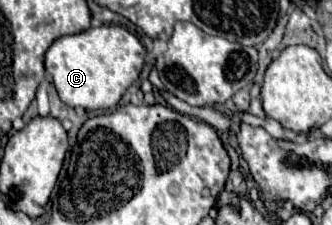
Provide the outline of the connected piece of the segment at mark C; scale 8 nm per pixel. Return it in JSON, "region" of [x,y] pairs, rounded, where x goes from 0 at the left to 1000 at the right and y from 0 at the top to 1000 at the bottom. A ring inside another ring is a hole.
{"region":[[[304,111],[166,173],[136,236],[136,307],[184,449],[208,476],[250,476],[256,493],[340,484],[383,387],[413,360],[437,244],[425,182],[377,120]]]}

